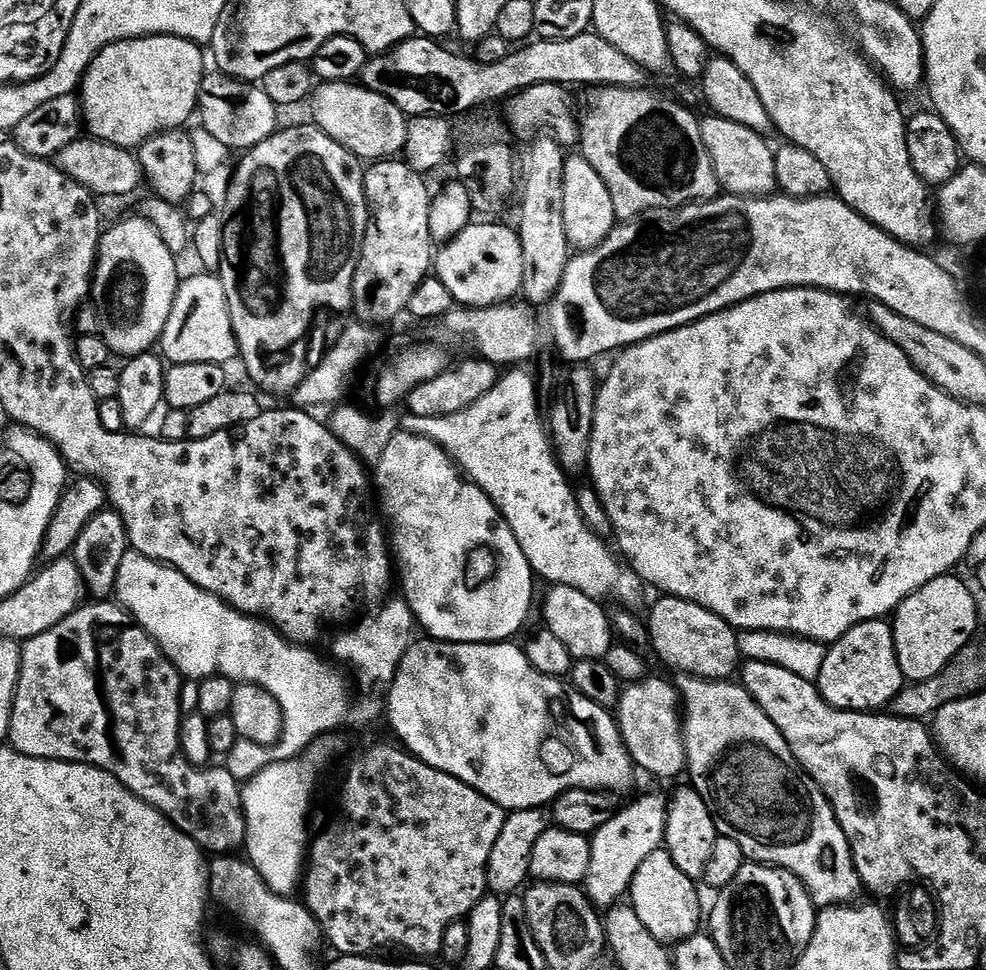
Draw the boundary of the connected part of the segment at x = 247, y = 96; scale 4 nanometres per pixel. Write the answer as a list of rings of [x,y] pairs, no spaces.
[[[223,74],[205,75],[200,87],[198,120],[202,127],[218,139],[225,150],[247,150],[266,142],[278,131],[278,106],[266,95],[263,87],[252,82],[233,80]]]

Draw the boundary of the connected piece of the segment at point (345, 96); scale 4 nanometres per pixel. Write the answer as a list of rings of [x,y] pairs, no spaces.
[[[324,82],[315,89],[311,104],[316,111],[316,127],[353,152],[361,162],[379,162],[403,153],[408,138],[409,117],[398,106],[394,106],[390,98],[382,98],[382,94],[374,94],[356,82]]]

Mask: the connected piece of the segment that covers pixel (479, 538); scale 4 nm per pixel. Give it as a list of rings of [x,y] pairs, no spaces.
[[[398,430],[386,450],[382,450],[382,458],[374,465],[374,492],[378,497],[379,507],[382,509],[383,519],[388,519],[387,527],[390,529],[390,548],[394,553],[395,563],[398,565],[398,580],[404,587],[403,599],[407,600],[416,615],[417,625],[424,628],[431,639],[446,640],[453,644],[495,644],[497,642],[508,642],[512,636],[521,631],[529,623],[528,611],[532,608],[532,580],[534,573],[530,562],[526,562],[526,554],[522,554],[522,546],[518,546],[518,538],[510,530],[510,526],[496,508],[496,504],[481,490],[479,486],[469,482],[458,471],[453,459],[440,447],[439,444],[428,440],[424,436],[415,436],[409,432]]]

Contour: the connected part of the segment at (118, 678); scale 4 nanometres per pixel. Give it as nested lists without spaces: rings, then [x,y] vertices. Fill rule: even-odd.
[[[85,603],[83,606],[77,607],[76,611],[71,612],[62,622],[58,622],[58,626],[23,641],[20,649],[20,677],[12,699],[12,717],[8,723],[7,743],[23,756],[30,758],[65,760],[68,764],[89,764],[91,768],[101,768],[103,772],[108,772],[114,777],[126,790],[133,792],[142,802],[146,802],[152,808],[157,808],[178,831],[186,833],[195,844],[199,844],[205,853],[232,854],[237,851],[235,848],[243,849],[246,838],[246,818],[244,817],[244,808],[240,805],[241,781],[235,780],[228,772],[227,767],[196,767],[184,755],[181,755],[179,730],[182,719],[182,711],[180,712],[182,677],[177,665],[172,664],[164,657],[164,651],[153,642],[151,635],[135,623],[129,612],[121,608],[119,603],[92,603],[96,604],[86,605],[87,603]]]

